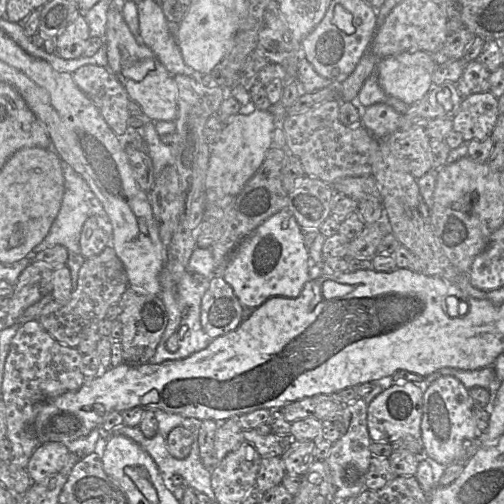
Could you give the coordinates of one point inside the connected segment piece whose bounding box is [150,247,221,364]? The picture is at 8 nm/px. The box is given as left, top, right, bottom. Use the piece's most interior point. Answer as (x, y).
(184, 336)

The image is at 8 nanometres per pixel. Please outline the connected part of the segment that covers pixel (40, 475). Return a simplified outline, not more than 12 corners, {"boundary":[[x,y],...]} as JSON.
{"boundary":[[62,443],[40,444],[27,466],[33,483],[59,472],[69,458]]}

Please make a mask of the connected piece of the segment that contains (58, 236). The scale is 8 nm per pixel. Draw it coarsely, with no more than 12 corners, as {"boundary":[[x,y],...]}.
{"boundary":[[62,162],[60,210],[34,253],[54,245],[68,251],[72,292],[85,260],[84,222],[95,217],[113,248],[112,225],[87,182]]}

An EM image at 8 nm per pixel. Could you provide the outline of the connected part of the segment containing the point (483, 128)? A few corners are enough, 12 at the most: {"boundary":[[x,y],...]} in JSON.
{"boundary":[[490,91],[461,100],[453,130],[465,143],[490,137],[498,98]]}

